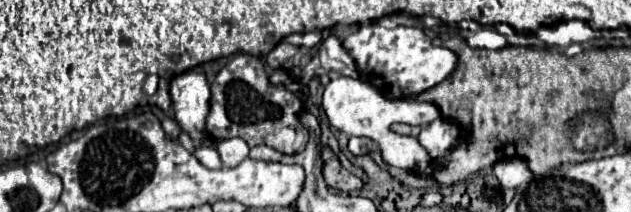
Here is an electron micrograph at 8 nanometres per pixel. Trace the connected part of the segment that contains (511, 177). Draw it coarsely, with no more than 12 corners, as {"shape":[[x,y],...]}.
{"shape":[[520,157],[492,167],[502,189],[514,189],[534,175]]}

